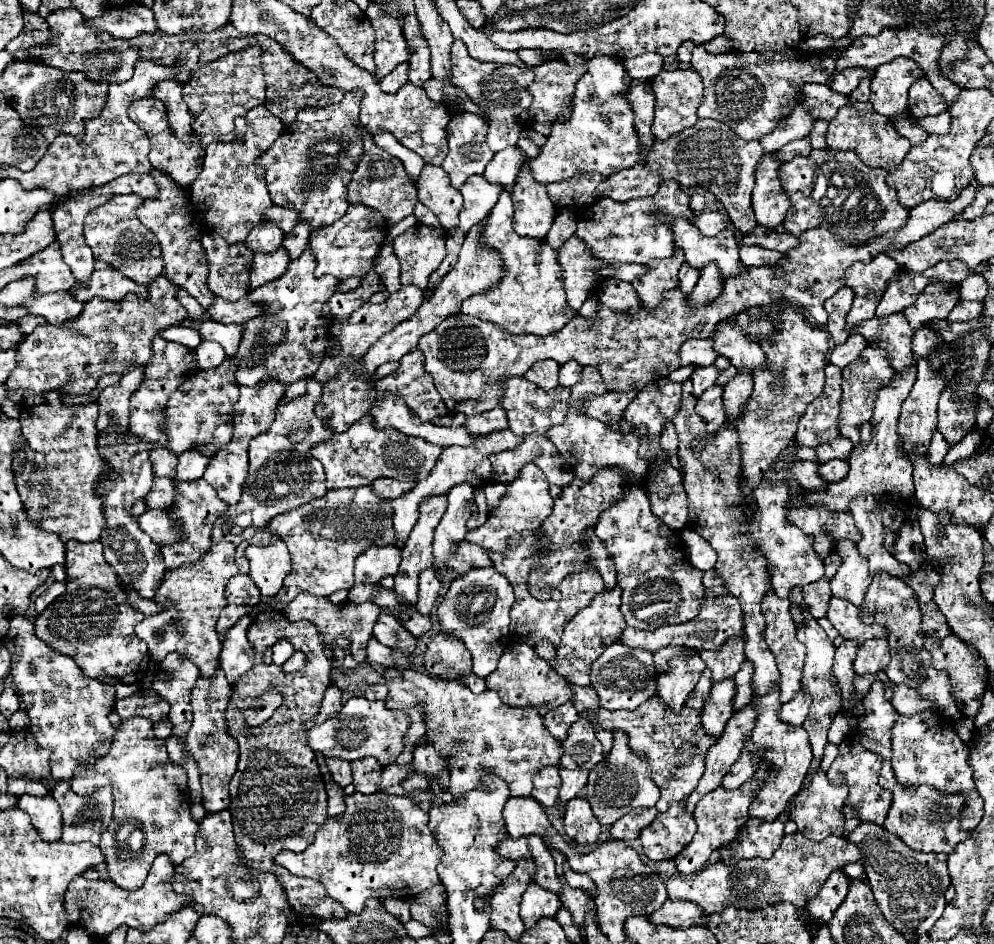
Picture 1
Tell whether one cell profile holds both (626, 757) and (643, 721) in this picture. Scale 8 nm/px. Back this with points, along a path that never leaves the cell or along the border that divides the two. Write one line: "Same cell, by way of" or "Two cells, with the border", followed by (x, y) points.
Two cells, with the border (613, 732), (614, 730), (621, 730), (627, 733), (631, 749), (648, 757), (651, 779), (655, 781), (660, 789), (660, 797), (655, 806)

